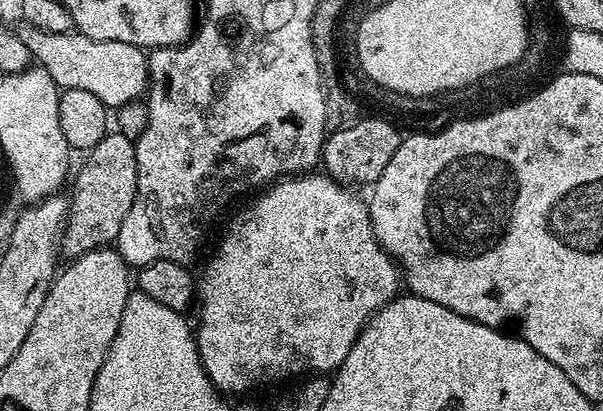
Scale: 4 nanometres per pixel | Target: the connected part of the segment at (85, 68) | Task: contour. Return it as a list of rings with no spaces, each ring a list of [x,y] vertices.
[[[23,27],[18,35],[25,43],[28,54],[55,80],[60,90],[76,89],[97,95],[108,107],[118,107],[130,101],[140,100],[146,94],[147,53],[138,45],[117,43],[105,39],[93,39],[78,31],[46,33],[40,29]]]

